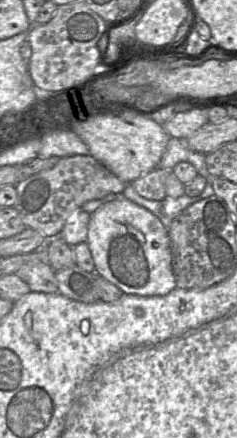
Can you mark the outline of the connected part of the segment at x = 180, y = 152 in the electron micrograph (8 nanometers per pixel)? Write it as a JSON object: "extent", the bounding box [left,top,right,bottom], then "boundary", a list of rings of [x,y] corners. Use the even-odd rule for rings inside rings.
{"extent":[158,138,218,182],"boundary":[[[169,138],[158,167],[172,170],[178,163],[188,162],[195,167],[200,176],[206,178],[207,182],[212,182],[213,178],[218,176],[212,176],[207,171],[205,156],[206,154],[191,150],[188,146],[187,139]]]}

